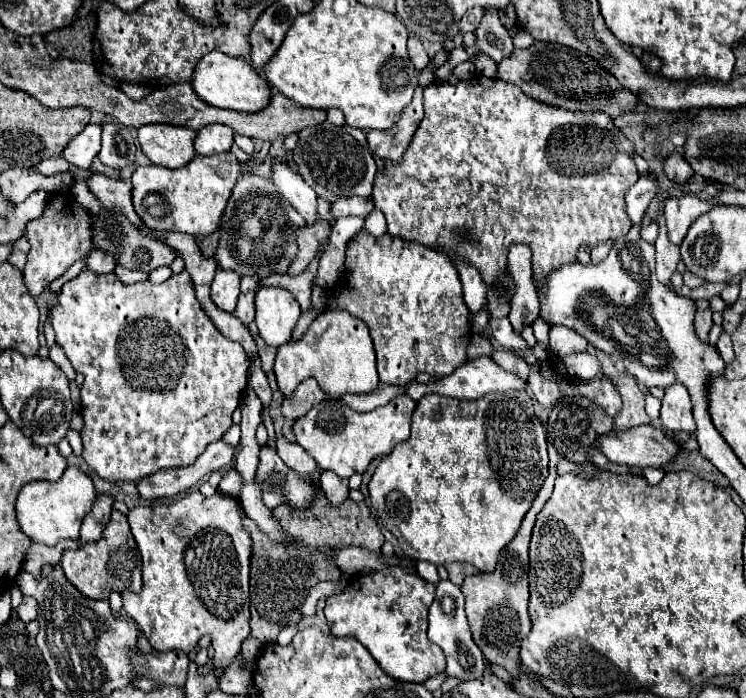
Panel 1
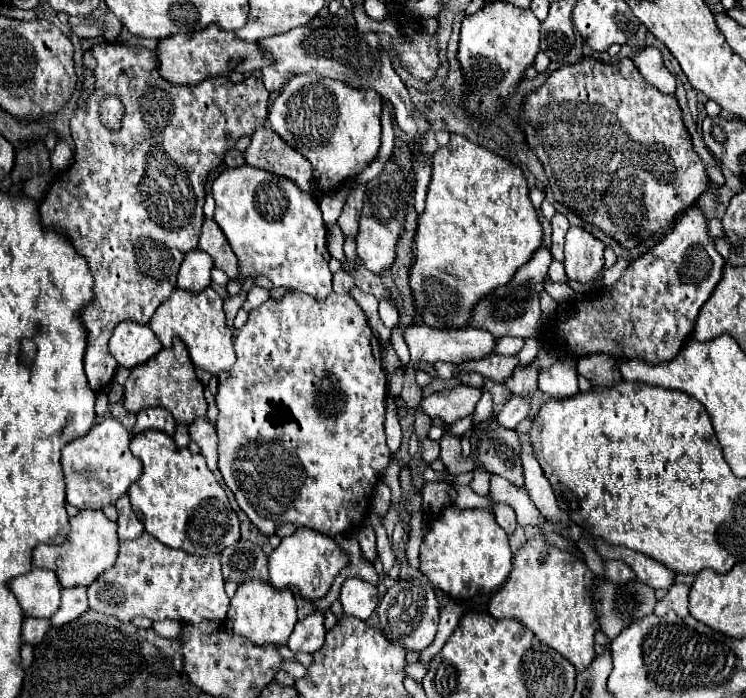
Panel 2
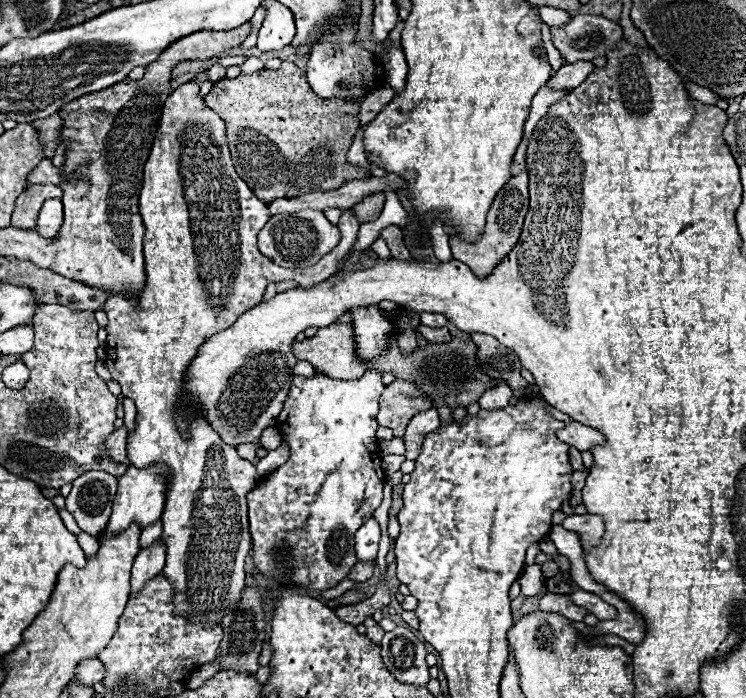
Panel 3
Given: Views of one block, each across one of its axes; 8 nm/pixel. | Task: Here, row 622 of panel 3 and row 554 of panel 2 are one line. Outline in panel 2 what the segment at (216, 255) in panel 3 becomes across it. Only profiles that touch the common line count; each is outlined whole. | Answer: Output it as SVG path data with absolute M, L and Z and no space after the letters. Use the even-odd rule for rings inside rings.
M144 432L142 436L134 436L130 442L130 450L136 458L142 460L144 472L132 484L128 496L130 496L132 510L136 512L140 522L144 518L144 530L150 536L164 542L170 548L184 550L188 554L200 554L200 556L220 554L224 548L232 546L238 540L240 534L238 514L230 508L228 496L220 486L220 482L216 480L216 476L206 468L202 454L192 454L188 448L178 448L174 438L164 432Z

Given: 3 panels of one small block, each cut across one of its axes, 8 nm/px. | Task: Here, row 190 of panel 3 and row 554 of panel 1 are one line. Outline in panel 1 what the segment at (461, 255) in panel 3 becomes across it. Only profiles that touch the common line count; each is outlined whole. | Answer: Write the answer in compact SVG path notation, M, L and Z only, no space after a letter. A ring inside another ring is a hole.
M542 422L547 437L548 452L550 452L550 474L544 480L532 508L526 512L514 540L500 552L498 556L498 564L496 570L490 574L474 574L474 576L466 576L464 584L462 584L462 594L466 600L466 616L468 616L468 624L474 636L474 642L478 644L478 648L482 650L482 654L486 656L486 660L490 664L498 664L502 668L506 668L508 672L512 672L512 676L518 676L520 672L520 642L528 636L530 632L530 616L528 616L528 544L530 544L530 534L534 528L534 520L536 514L544 508L544 504L548 502L552 488L554 488L554 480L556 480L556 462L560 460L556 448L552 444L552 438L548 436L548 430L545 422Z

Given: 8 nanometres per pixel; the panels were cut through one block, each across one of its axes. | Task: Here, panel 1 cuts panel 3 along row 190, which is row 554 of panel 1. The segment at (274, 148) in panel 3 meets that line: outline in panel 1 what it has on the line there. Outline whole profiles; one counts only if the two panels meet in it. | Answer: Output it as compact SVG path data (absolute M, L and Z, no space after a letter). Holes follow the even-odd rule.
M318 492L318 498L306 512L296 512L290 506L278 506L274 508L274 516L280 522L280 526L300 542L300 546L282 546L268 536L262 536L262 530L246 516L246 528L252 534L254 550L252 550L252 570L250 570L250 634L258 638L264 644L274 644L278 632L284 626L298 624L300 612L298 608L304 604L310 586L314 586L320 580L340 582L344 578L344 572L338 570L338 566L332 564L332 560L322 554L320 550L328 548L344 548L344 546L358 546L366 548L370 552L380 552L384 544L384 536L380 532L378 522L372 518L370 508L364 502L344 500L340 506L330 506L324 492Z

